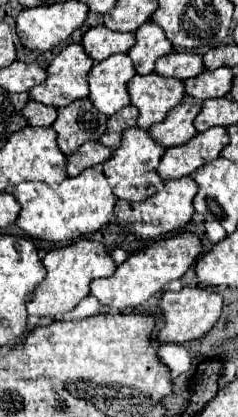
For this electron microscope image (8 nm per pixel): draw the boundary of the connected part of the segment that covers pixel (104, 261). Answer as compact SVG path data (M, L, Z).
M75 240L67 246L53 248L45 254L43 266L47 270L45 280L39 284L39 288L29 296L27 302L27 314L31 316L57 316L73 310L87 294L89 294L89 284L95 278L105 278L115 272L115 262L107 254L105 246L93 240Z

